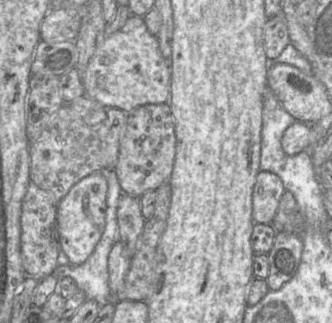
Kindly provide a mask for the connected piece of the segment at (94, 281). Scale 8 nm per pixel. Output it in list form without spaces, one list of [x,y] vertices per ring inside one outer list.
[[[103,169],[100,172],[103,173],[108,183],[106,222],[102,236],[92,254],[81,265],[70,264],[68,258],[59,247],[57,259],[58,266],[56,268],[55,275],[59,279],[62,277],[71,277],[76,282],[78,289],[85,293],[87,299],[95,300],[99,303],[99,305],[104,305],[108,301],[115,301],[112,300],[112,292],[109,287],[108,256],[114,243],[120,240],[117,222],[117,207],[119,198],[123,194],[123,191],[114,169]]]

